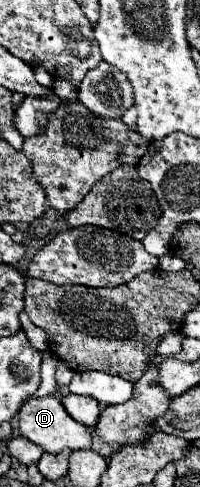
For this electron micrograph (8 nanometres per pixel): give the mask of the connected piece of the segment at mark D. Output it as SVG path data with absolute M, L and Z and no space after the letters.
M47 395L47 397L31 397L23 403L19 411L19 429L25 439L31 443L37 443L47 453L59 453L63 449L91 449L91 429L71 419L71 415L65 413L65 407L61 403L61 395Z

